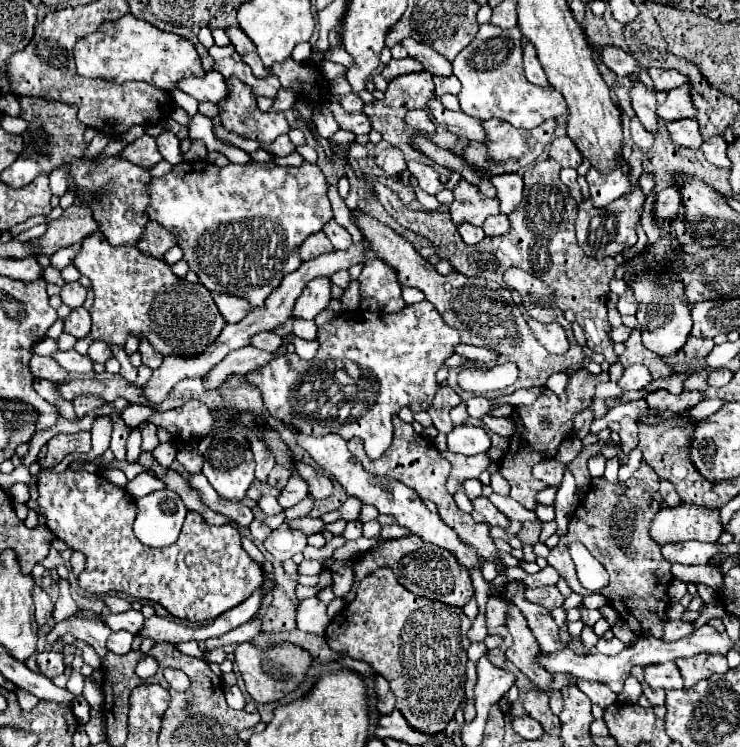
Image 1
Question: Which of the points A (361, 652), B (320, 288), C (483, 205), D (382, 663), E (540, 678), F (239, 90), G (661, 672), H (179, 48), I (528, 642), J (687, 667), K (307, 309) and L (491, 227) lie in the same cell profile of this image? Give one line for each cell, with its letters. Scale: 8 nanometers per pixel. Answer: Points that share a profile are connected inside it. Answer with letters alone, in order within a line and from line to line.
A D
B K
C
E I
F
G
H
J
L

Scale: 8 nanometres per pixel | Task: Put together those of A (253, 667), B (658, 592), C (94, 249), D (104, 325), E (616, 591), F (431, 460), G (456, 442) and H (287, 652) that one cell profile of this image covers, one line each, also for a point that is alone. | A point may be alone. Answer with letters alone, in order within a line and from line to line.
A H
B E
C D
F
G

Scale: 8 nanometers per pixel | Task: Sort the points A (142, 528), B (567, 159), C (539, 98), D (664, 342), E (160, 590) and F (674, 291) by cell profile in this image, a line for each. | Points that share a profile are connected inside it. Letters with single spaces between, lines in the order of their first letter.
A
B
C
D F
E

